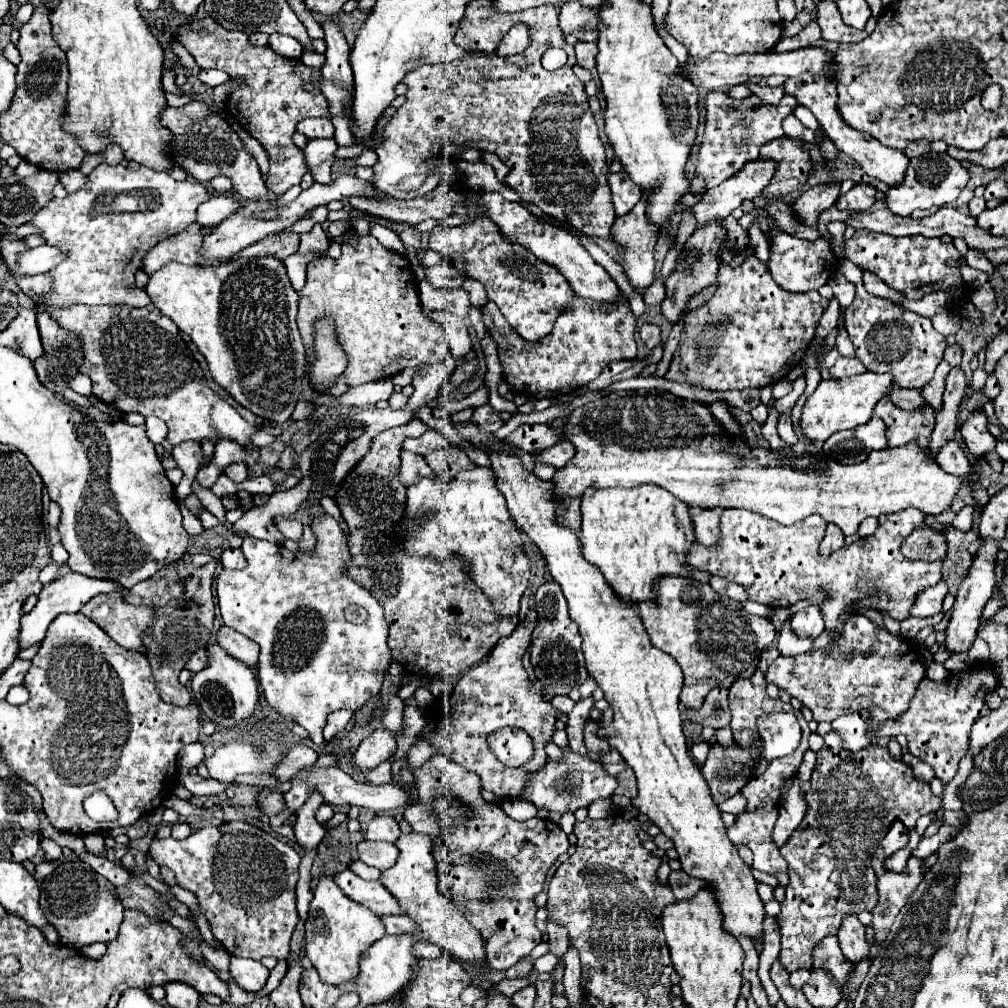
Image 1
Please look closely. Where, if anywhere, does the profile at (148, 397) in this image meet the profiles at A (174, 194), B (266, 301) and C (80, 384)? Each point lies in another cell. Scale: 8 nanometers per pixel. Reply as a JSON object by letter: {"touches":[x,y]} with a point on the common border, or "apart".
{"A":{"touches":[97,305]},"B":{"touches":[166,316]},"C":{"touches":[90,380]}}

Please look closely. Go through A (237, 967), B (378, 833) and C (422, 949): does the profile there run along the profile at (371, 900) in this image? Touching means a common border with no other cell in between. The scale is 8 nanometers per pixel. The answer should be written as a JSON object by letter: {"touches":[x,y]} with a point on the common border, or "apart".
{"A":"apart","B":"apart","C":"apart"}

